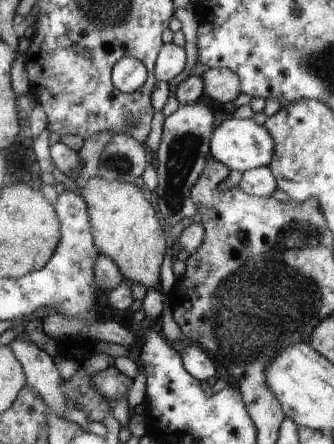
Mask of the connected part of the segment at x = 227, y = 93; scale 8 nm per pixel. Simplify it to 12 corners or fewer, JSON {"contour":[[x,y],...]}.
{"contour":[[228,68],[202,74],[204,95],[214,102],[234,102],[241,76]]}

